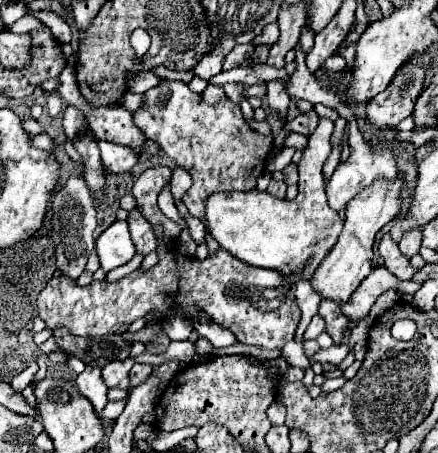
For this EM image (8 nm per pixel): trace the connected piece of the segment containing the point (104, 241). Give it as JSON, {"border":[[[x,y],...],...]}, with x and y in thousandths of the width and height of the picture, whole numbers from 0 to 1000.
{"border":[[[267,486],[226,521],[221,561],[231,574],[231,592],[244,600],[290,583],[308,565],[308,539],[285,486]]]}

